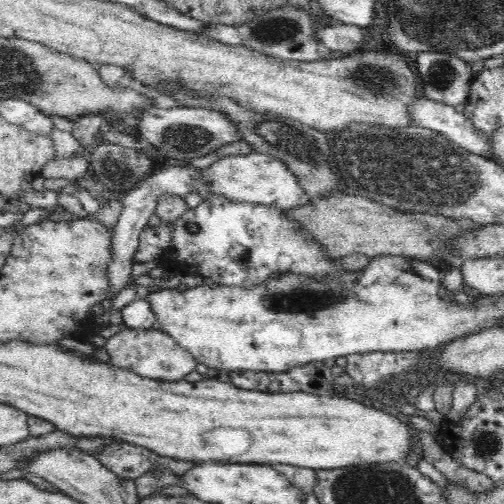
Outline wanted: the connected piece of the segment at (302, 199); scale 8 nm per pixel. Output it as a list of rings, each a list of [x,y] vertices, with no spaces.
[[[258,151],[245,155],[222,157],[213,165],[204,168],[200,175],[206,183],[206,188],[199,192],[204,198],[208,198],[207,194],[214,193],[233,202],[267,204],[269,208],[284,212],[307,206],[311,202],[296,175],[288,169],[282,159],[278,160]]]

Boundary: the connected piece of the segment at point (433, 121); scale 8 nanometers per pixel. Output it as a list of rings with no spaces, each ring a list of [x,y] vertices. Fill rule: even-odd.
[[[421,96],[410,102],[408,111],[414,124],[443,134],[468,152],[497,161],[491,154],[491,137],[476,130],[472,121],[453,106]]]

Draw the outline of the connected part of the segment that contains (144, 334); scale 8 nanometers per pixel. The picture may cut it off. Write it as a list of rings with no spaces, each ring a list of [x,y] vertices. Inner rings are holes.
[[[125,329],[106,339],[106,351],[114,366],[152,380],[179,381],[194,372],[199,363],[194,355],[180,347],[168,334],[154,329]]]

